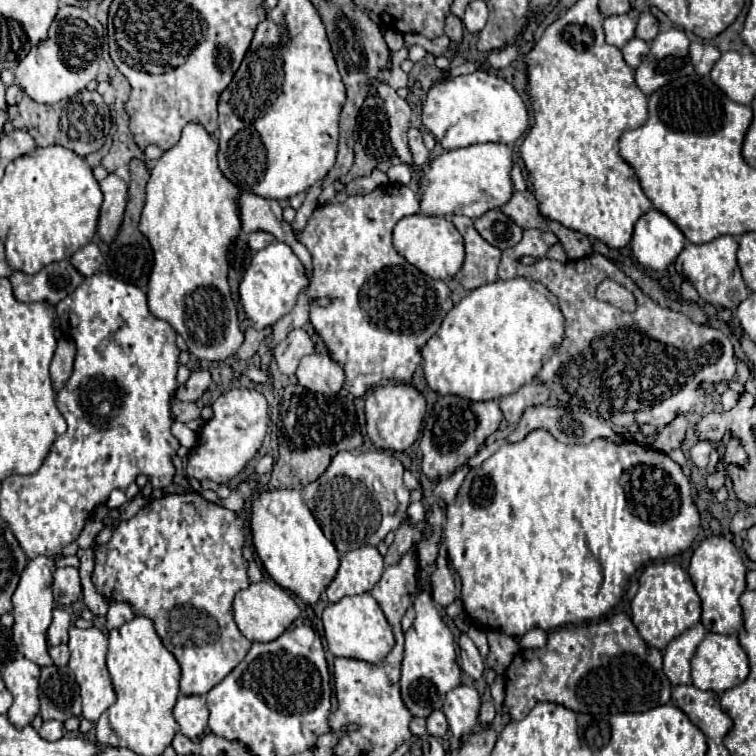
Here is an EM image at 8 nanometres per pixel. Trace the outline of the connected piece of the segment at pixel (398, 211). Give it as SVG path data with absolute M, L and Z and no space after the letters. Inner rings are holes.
M386 184L386 186L380 186L380 188L376 188L376 190L372 190L372 192L364 194L364 196L350 196L350 198L348 198L346 202L342 202L342 204L318 206L318 208L314 210L314 214L310 216L306 228L304 228L302 234L298 236L298 242L302 242L302 244L308 248L308 252L312 254L312 262L314 262L314 280L312 280L310 286L308 286L308 296L310 296L310 322L312 322L312 326L316 328L316 332L322 336L324 344L328 346L330 358L344 368L344 374L346 374L346 384L344 384L344 388L346 388L352 396L356 396L356 398L368 394L372 388L380 386L384 380L410 382L416 366L422 362L422 356L420 356L422 346L438 332L444 316L446 316L448 310L454 306L452 300L450 300L450 288L448 288L446 282L434 280L434 278L426 276L424 272L420 272L418 268L414 268L412 264L408 264L408 262L394 250L394 246L392 246L392 228L396 226L396 222L398 222L400 218L404 218L404 216L416 214L418 208L420 208L420 202L418 202L416 192L412 192L408 186L402 186L402 184ZM320 296L328 296L328 298L330 298L330 304L328 304L326 308L322 308L322 306L316 304L316 298L320 298Z

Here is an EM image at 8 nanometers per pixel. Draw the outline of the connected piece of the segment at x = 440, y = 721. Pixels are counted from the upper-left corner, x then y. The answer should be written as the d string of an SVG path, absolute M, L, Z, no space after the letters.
M436 710L434 714L430 714L430 716L426 718L426 726L428 726L428 734L432 734L432 736L436 736L436 738L444 738L446 732L448 732L446 716L444 716L440 710Z

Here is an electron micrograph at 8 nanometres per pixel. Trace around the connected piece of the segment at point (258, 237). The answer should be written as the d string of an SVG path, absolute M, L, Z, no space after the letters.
M252 232L250 238L248 238L248 246L250 246L254 252L266 248L270 242L274 242L274 236L272 236L270 232Z

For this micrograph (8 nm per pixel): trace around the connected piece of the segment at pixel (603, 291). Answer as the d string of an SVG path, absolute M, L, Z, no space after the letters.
M600 282L598 288L596 288L596 298L604 300L604 302L610 302L612 306L616 306L620 310L626 310L626 312L632 312L636 308L634 296L616 282Z

